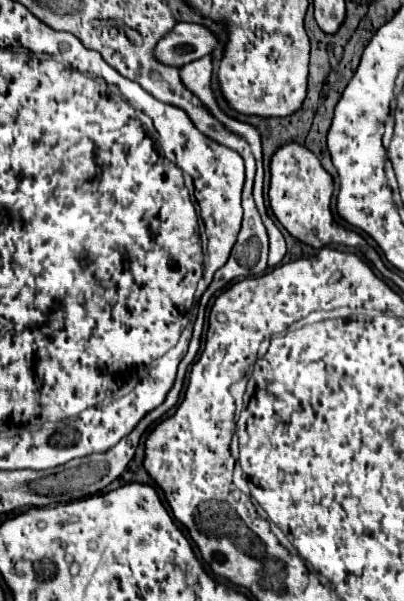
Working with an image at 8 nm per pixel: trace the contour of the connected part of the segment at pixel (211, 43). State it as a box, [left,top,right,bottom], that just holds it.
[154,23,216,67]

